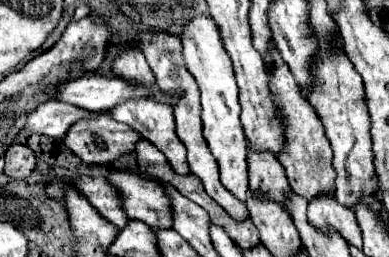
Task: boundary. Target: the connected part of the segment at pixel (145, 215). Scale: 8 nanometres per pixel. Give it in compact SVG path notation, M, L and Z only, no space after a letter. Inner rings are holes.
M121 169L111 171L107 179L123 195L129 219L139 219L153 229L171 229L171 199L167 197L167 191L159 187L159 183L151 183L149 179Z

